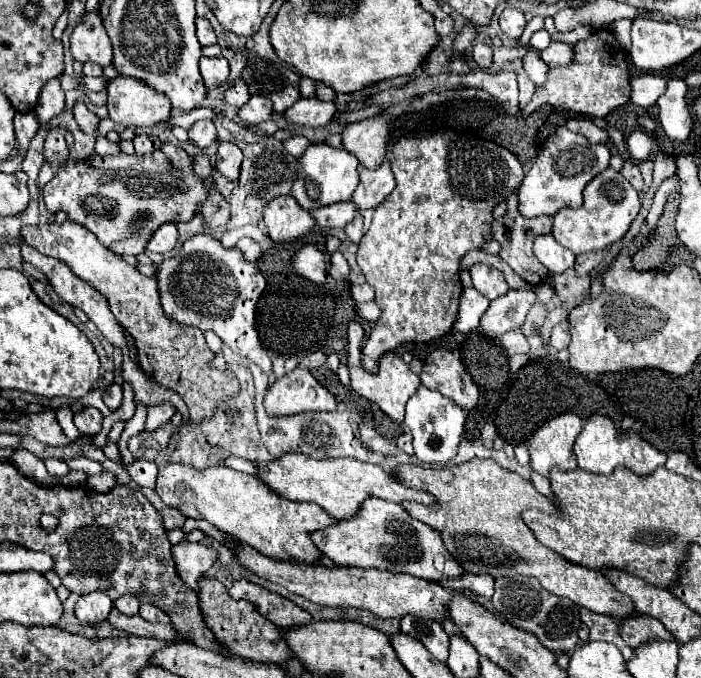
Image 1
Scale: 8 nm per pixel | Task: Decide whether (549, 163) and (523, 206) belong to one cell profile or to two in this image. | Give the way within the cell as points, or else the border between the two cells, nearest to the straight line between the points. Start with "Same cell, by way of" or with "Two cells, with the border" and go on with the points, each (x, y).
Same cell, by way of (534, 186)

